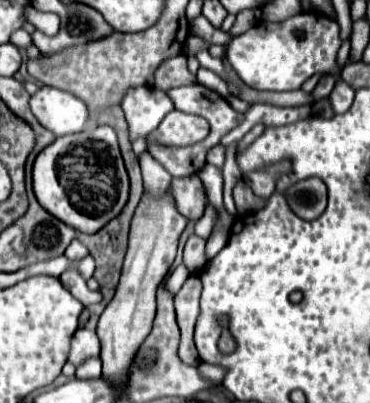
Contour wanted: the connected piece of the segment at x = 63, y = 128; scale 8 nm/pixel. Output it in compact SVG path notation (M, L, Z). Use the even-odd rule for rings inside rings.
M41 86L31 96L29 106L39 124L55 136L81 132L89 118L87 106L73 94L67 94L59 88Z

